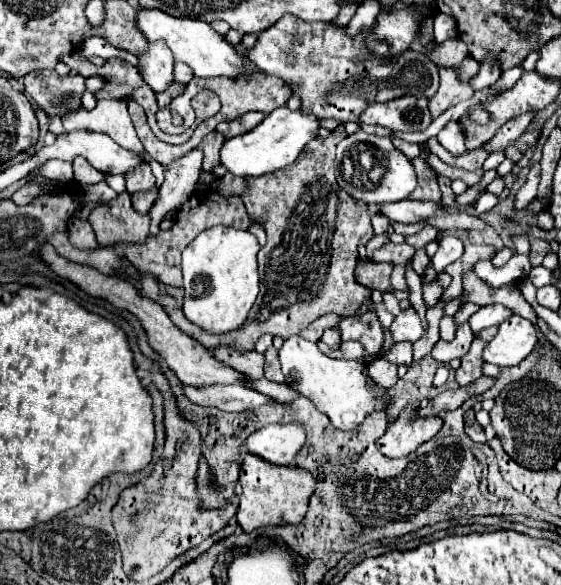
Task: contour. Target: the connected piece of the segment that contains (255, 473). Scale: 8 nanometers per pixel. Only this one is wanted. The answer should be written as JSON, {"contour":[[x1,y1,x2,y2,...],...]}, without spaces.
{"contour":[[251,453,243,455,239,483,243,491,239,497,237,521,247,533,265,525,301,523,307,513,309,497,315,491,315,479,309,471,289,465,271,465,269,461,259,461,259,457,251,457]]}

